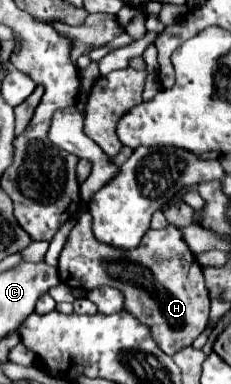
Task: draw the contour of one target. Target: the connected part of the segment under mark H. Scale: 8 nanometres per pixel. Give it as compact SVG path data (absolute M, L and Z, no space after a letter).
M85 211L77 225L73 227L65 249L61 251L59 257L59 275L61 281L71 287L71 289L93 289L99 285L113 285L115 289L123 291L125 295L125 311L129 311L135 319L139 319L141 323L149 325L151 337L155 339L155 343L159 345L159 349L167 355L175 355L177 351L181 351L183 347L189 347L205 329L205 323L209 319L209 289L205 287L203 281L203 271L195 259L195 255L189 251L187 243L183 241L183 235L179 229L175 229L173 225L167 225L165 229L149 229L145 233L145 237L141 239L139 247L135 247L133 251L121 251L117 247L109 247L105 243L97 243L95 235L93 235L93 227L91 227L93 219L91 215Z

